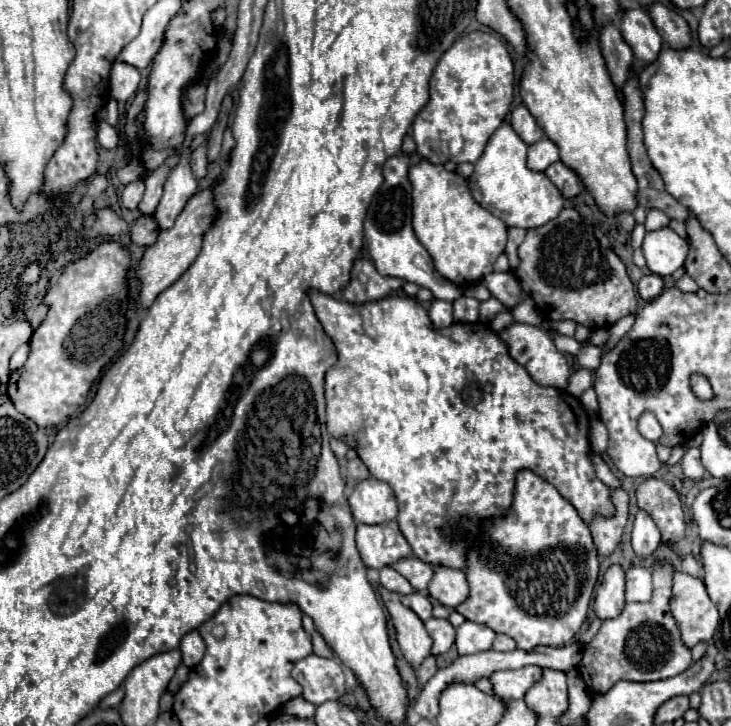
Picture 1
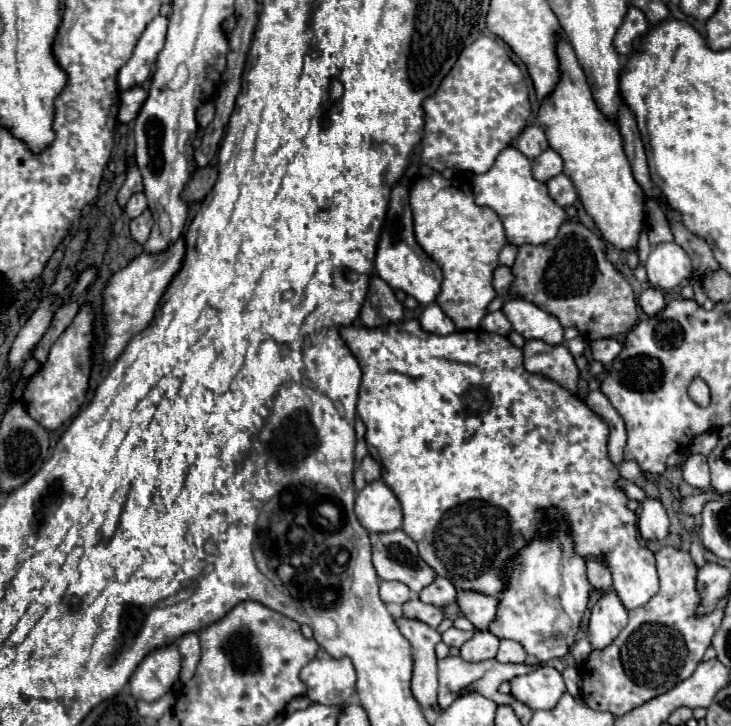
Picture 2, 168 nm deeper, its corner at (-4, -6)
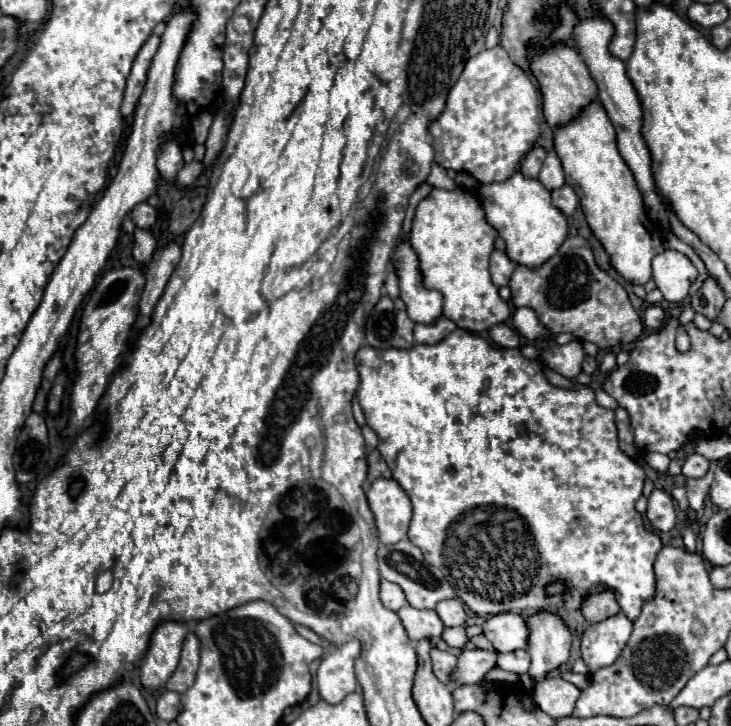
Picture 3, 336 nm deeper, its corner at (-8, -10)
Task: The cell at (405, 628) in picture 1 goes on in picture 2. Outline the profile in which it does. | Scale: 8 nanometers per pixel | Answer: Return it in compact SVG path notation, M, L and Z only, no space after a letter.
M406 616L396 618L396 626L412 646L414 660L412 694L420 702L420 706L438 710L436 702L438 672L434 646L440 642L440 634L434 628L428 628L428 624L420 624L420 620L408 620Z

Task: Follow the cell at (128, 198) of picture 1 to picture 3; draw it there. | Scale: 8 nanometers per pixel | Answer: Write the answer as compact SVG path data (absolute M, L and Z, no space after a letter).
M142 202L142 204L134 206L130 216L132 216L136 228L142 228L142 230L150 230L158 220L158 212L148 202Z

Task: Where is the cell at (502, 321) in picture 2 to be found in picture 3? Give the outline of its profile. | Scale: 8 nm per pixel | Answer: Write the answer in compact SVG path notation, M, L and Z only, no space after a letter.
M496 324L488 330L488 336L492 338L492 342L496 342L502 348L518 348L520 346L520 334L510 328L508 324Z

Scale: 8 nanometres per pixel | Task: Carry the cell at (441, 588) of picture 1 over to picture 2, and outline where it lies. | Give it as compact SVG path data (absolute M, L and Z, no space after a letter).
M456 592L456 604L478 630L486 630L496 616L498 598L484 596L480 592Z

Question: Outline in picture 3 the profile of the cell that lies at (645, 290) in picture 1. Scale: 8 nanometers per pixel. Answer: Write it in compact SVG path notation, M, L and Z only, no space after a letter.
M650 306L644 314L644 322L648 328L652 330L658 330L662 328L662 322L664 322L664 310L660 306Z

